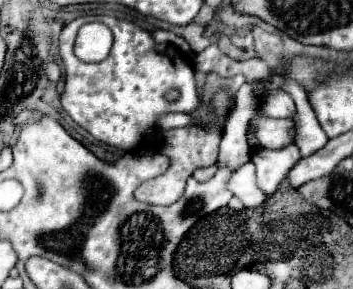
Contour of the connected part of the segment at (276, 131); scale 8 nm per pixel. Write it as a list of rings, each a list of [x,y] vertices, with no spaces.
[[[261,109],[253,115],[255,137],[263,149],[283,149],[293,143],[295,125],[293,119],[269,119]]]

